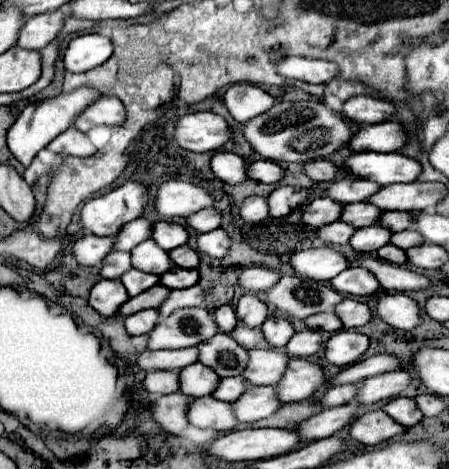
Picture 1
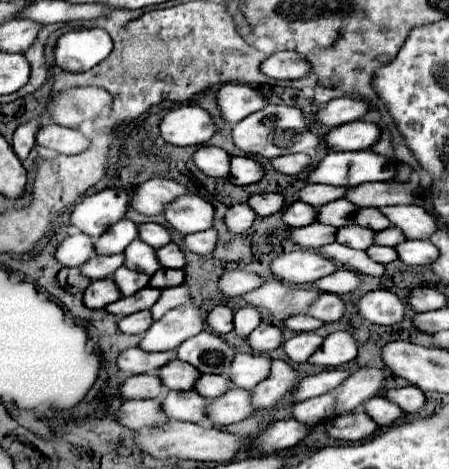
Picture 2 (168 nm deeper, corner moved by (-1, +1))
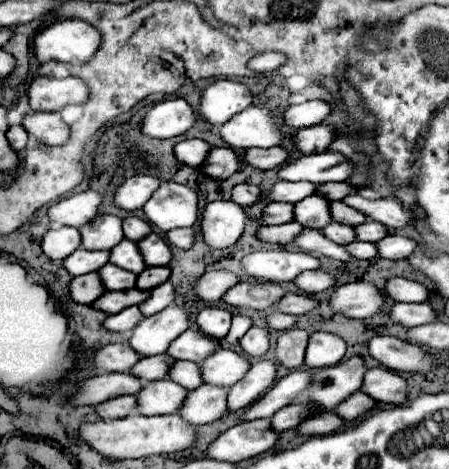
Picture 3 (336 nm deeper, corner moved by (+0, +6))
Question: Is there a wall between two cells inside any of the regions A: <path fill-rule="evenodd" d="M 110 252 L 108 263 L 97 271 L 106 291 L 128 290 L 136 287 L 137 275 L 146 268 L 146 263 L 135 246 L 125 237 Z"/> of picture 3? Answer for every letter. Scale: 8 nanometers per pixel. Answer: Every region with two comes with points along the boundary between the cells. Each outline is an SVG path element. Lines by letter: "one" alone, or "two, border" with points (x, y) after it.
A: two, border (109, 261), (119, 267), (132, 271), (136, 275)

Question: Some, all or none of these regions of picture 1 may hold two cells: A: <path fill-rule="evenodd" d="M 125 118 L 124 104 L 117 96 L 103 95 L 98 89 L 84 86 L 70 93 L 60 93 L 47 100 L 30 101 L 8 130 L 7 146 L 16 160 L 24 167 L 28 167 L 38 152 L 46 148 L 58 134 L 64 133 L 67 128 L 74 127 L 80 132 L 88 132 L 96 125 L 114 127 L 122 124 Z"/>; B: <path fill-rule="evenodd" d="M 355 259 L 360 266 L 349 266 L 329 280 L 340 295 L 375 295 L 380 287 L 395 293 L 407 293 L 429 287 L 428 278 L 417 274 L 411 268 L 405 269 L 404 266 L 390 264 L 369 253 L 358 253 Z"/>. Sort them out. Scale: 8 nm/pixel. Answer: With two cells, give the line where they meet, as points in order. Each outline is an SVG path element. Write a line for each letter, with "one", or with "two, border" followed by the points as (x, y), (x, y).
A: two, border (102, 94), (96, 97), (73, 120), (73, 126)
B: two, border (359, 266), (367, 269), (380, 286)

